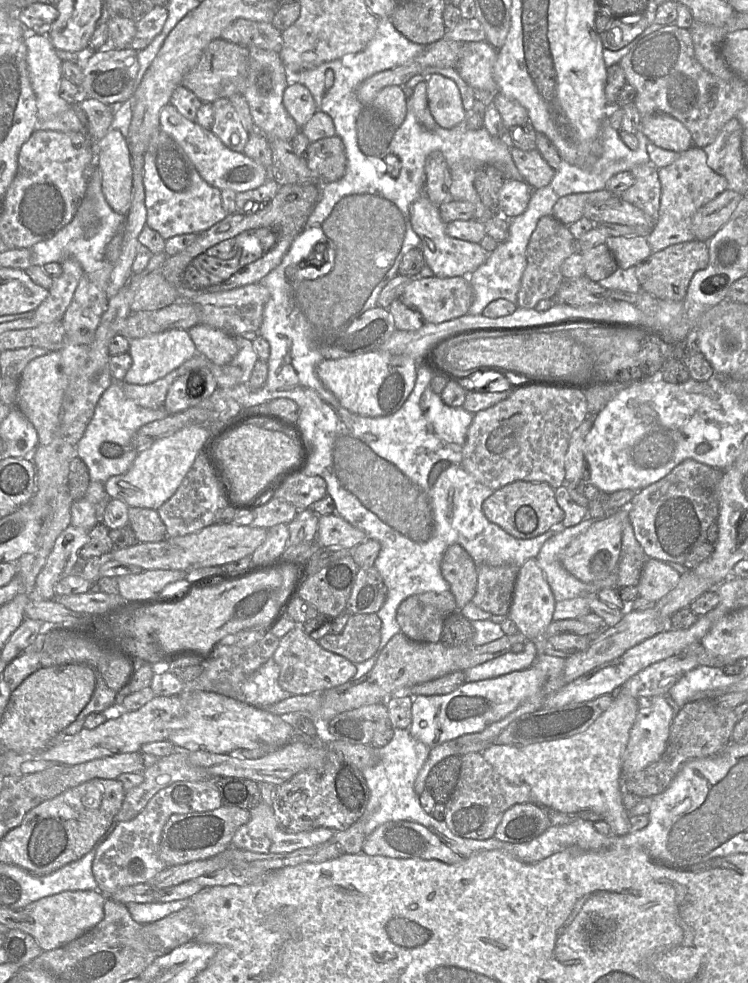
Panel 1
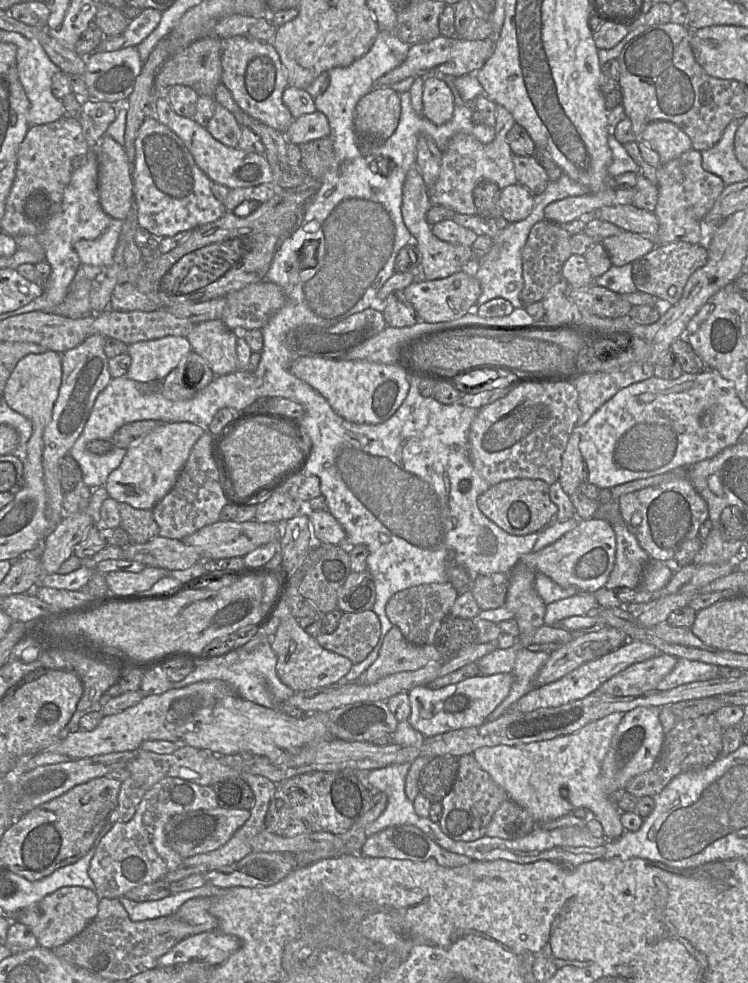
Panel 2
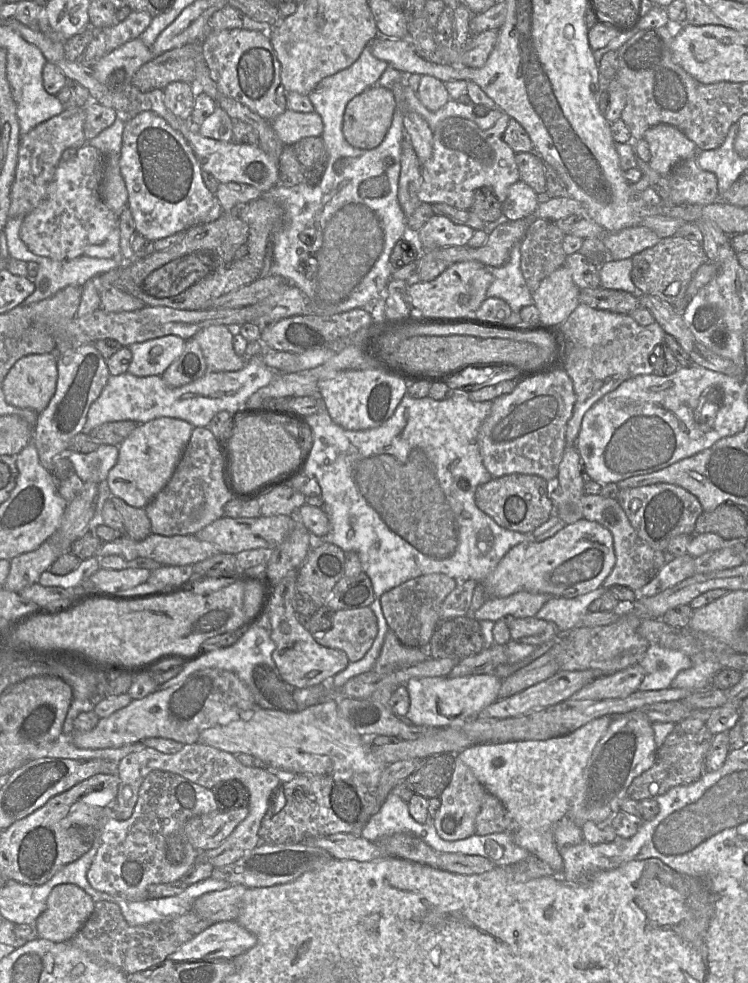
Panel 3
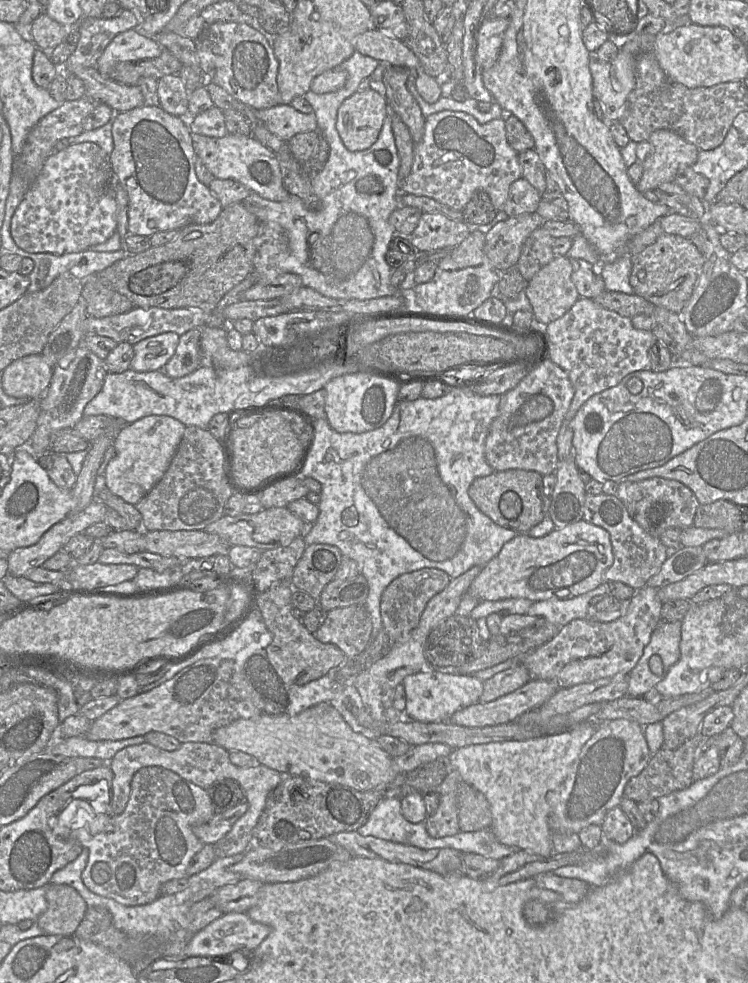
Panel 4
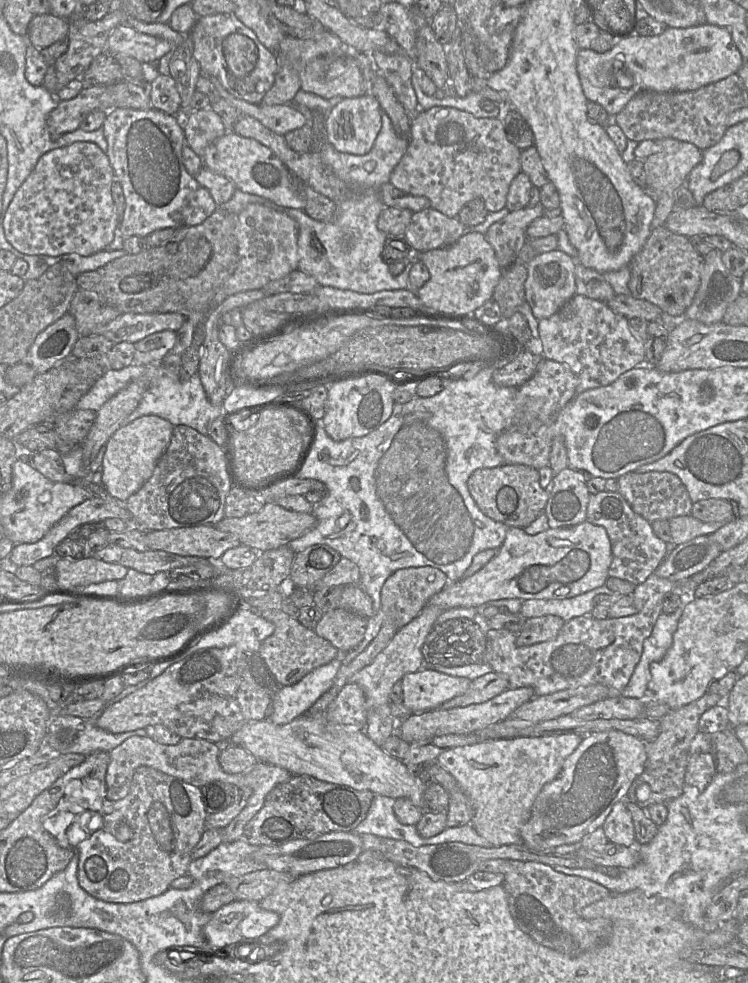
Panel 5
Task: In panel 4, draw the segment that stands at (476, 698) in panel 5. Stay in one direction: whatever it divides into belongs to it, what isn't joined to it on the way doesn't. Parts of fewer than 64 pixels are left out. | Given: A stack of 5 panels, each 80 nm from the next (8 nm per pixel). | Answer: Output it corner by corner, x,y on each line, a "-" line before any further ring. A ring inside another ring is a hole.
522,665
499,672
484,681
483,692
479,702
494,701
524,686
530,680
531,676
528,670

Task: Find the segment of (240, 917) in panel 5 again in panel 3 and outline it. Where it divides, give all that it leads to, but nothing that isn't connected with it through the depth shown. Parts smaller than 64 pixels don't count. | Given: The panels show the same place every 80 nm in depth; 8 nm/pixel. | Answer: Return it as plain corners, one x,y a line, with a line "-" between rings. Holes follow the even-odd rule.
236,920
216,922
167,957
167,960
186,962
197,960
233,959
257,943
255,935

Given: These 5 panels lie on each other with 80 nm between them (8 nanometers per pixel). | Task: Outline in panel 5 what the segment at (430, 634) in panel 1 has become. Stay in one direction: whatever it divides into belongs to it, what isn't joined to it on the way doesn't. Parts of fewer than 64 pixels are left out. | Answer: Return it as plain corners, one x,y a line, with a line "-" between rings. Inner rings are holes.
432,566
398,569
386,579
382,586
380,609
392,619
397,629
400,629
415,619
428,604
430,598
449,583
445,573

